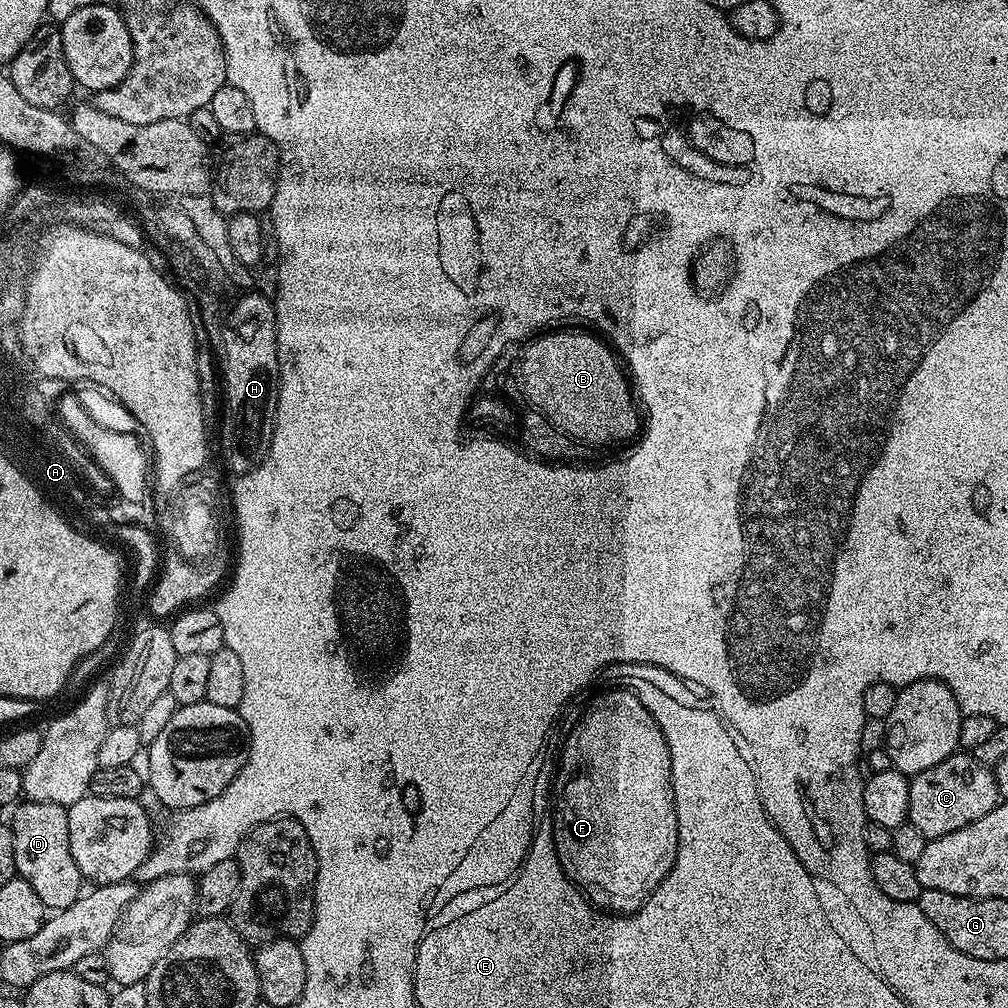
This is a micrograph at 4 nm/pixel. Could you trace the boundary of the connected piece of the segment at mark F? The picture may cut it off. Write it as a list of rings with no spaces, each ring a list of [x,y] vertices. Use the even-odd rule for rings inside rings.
[[[631,690],[624,692],[604,692],[600,700],[590,707],[584,717],[572,728],[572,733],[564,740],[564,749],[560,752],[560,769],[556,772],[556,809],[550,813],[552,821],[552,841],[556,847],[556,857],[562,866],[562,870],[568,875],[568,879],[596,905],[597,908],[613,914],[633,913],[638,911],[643,904],[654,894],[657,886],[664,881],[666,874],[674,866],[674,858],[678,854],[678,818],[676,817],[676,803],[674,802],[674,790],[672,789],[672,759],[670,758],[670,746],[666,746],[666,738],[658,726],[658,722],[642,706],[642,702]],[[612,880],[616,880],[616,888],[624,892],[624,900],[616,897],[612,889]]]

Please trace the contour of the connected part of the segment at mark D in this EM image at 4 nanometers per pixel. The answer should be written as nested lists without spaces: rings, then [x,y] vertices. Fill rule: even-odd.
[[[25,799],[15,805],[12,814],[10,827],[14,838],[16,876],[34,886],[34,891],[38,893],[38,898],[42,898],[45,909],[68,908],[82,894],[82,877],[70,854],[67,807],[54,802]]]

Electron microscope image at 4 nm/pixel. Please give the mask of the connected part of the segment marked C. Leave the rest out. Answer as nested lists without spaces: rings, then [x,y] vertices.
[[[957,754],[911,777],[907,823],[918,826],[930,841],[942,834],[962,830],[962,826],[970,826],[970,822],[978,822],[978,818],[990,814],[1001,799],[995,771],[978,762],[975,755]]]

